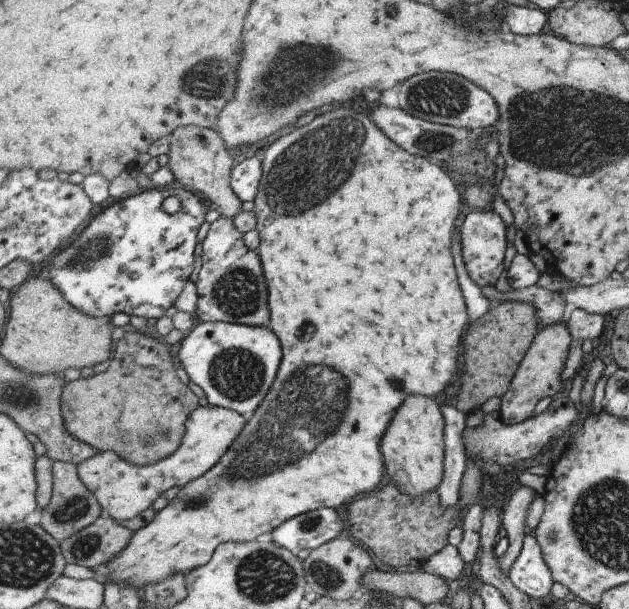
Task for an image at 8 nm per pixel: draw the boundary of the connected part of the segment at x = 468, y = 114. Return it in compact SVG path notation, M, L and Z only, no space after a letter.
M424 72L403 82L399 90L399 107L425 121L462 127L473 132L500 122L500 108L494 96L466 76L446 72Z

